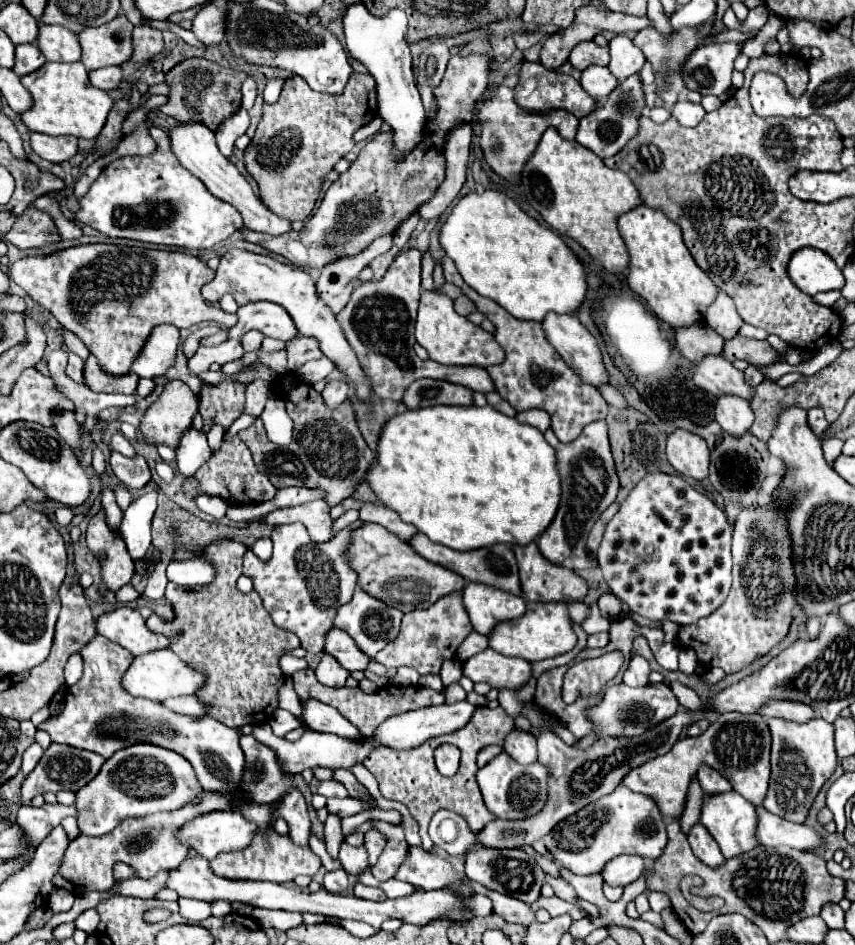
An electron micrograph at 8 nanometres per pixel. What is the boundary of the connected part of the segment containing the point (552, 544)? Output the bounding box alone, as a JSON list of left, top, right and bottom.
[537,421,619,569]

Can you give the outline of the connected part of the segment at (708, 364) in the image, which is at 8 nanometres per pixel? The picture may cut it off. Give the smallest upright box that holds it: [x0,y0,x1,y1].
[693,355,755,401]

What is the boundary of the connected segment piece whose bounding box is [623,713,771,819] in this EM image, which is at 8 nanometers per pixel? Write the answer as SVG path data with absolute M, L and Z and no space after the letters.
M721 713L709 729L699 737L679 739L673 749L649 763L629 771L623 779L623 785L635 793L649 795L657 801L665 819L679 819L687 801L687 791L695 779L699 767L707 765L719 771L749 803L755 807L763 803L769 781L769 753L771 753L771 733L765 717L761 715L743 715L743 713Z

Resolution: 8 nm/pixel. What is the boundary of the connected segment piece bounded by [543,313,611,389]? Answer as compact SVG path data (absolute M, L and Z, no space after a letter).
M549 313L549 317L545 317L545 321L543 321L543 329L545 329L551 345L557 349L557 353L563 357L563 361L579 375L579 379L583 383L599 389L601 385L607 385L611 381L611 375L603 365L603 357L601 357L595 337L585 329L585 325L581 325L577 315L557 317L557 313Z

